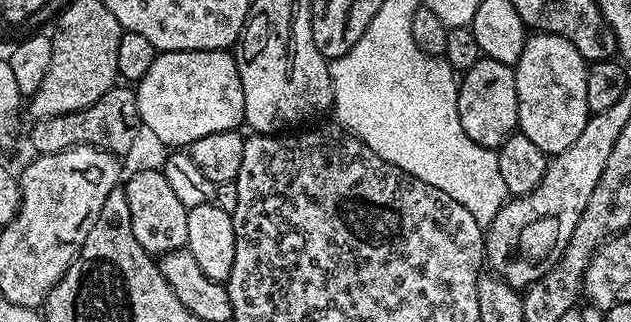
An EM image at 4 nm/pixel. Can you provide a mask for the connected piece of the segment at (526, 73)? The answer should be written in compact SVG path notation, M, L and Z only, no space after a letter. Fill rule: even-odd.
M532 32L528 36L521 59L513 66L515 86L519 96L519 123L521 132L533 141L541 150L550 151L558 141L566 142L569 135L575 135L581 128L579 105L571 101L566 105L563 101L551 97L546 101L539 97L535 101L535 117L531 117L531 96L534 93L576 93L582 95L586 83L583 82L583 70L589 62L580 55L571 41L559 37L556 33Z

